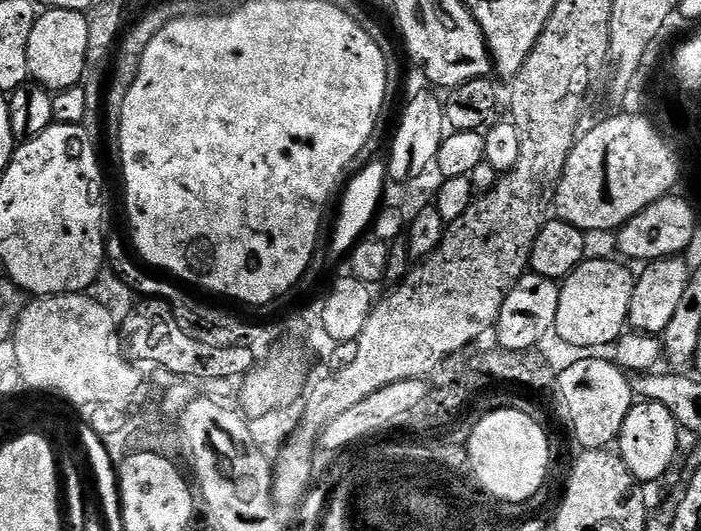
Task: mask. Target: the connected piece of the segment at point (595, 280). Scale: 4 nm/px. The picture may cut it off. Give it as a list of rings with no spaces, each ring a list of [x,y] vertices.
[[[584,259],[560,284],[558,318],[554,329],[564,344],[572,348],[604,348],[615,345],[629,327],[630,298],[636,276],[627,263],[616,260]]]

